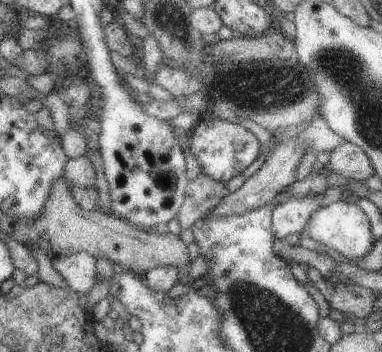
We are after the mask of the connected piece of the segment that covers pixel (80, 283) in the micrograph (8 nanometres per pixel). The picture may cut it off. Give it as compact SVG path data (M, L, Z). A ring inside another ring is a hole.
M88 252L73 253L52 258L54 270L64 277L68 287L78 294L88 294L94 284L98 284L97 258Z

